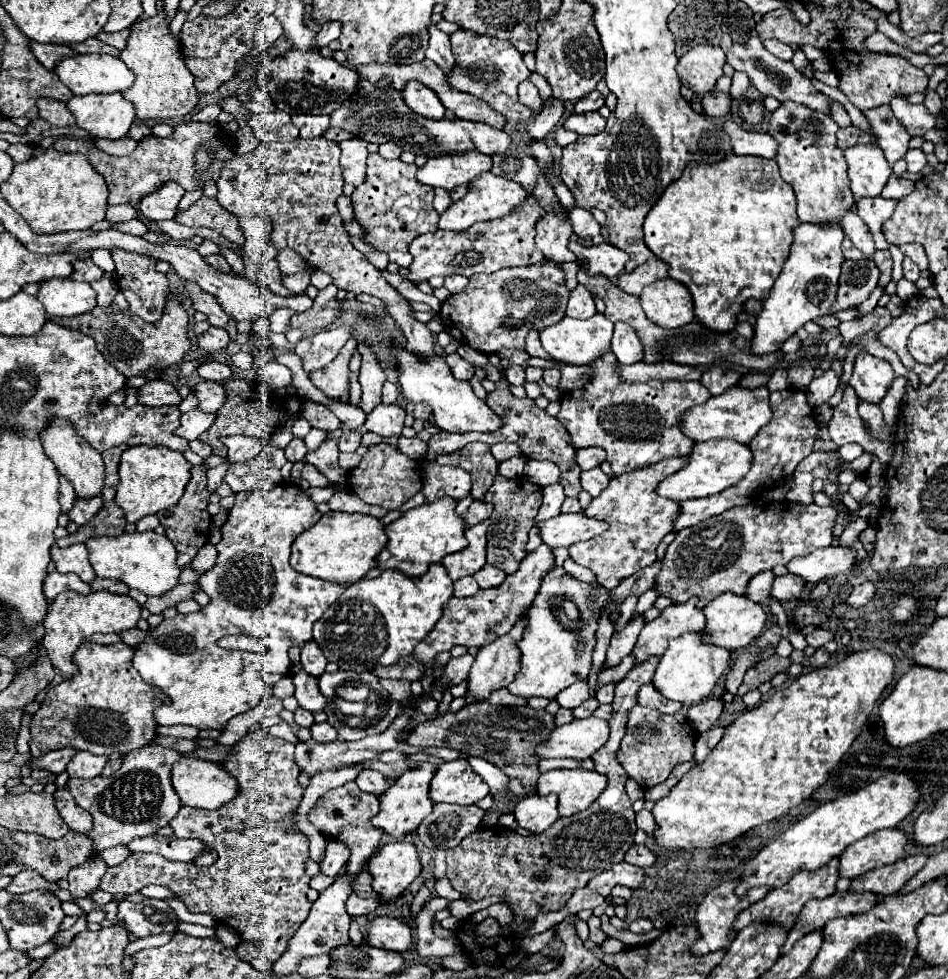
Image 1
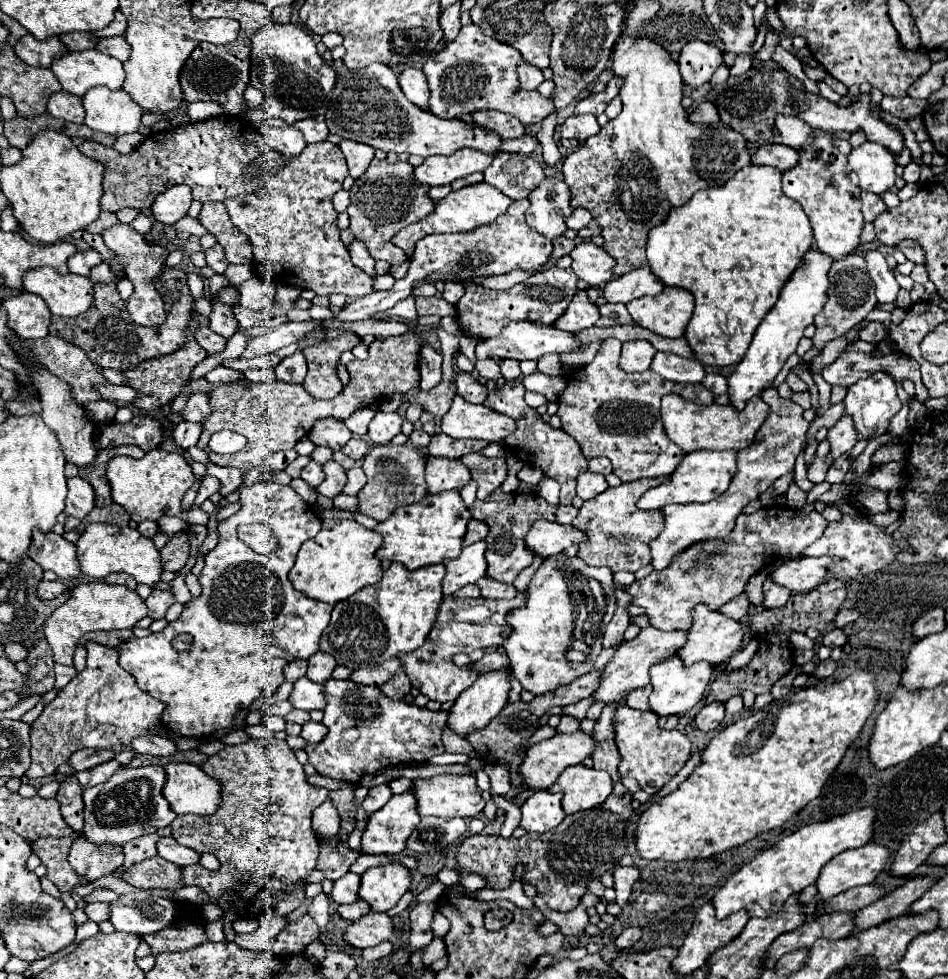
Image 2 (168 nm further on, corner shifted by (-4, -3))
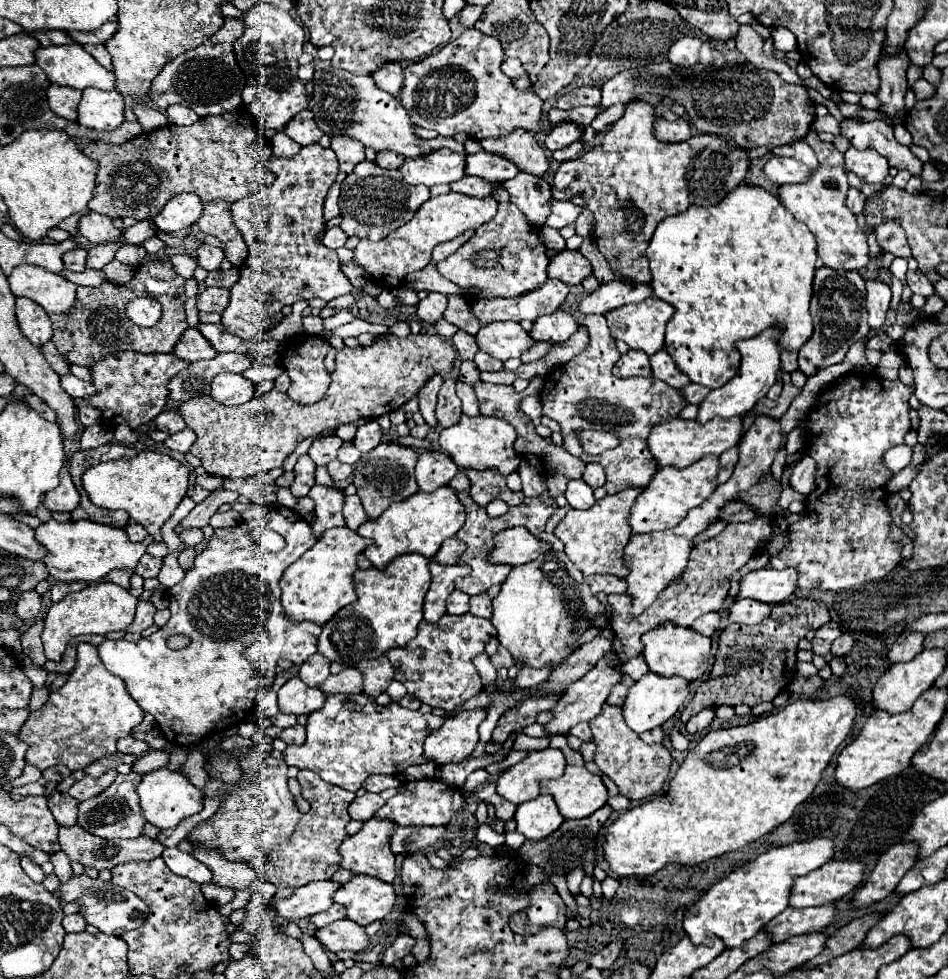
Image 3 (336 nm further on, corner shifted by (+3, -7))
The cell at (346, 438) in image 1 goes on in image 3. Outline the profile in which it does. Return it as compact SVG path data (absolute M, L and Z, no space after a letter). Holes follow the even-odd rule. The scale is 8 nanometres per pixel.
M342 444L342 448L338 450L338 460L344 464L356 464L360 460L360 450L354 448L352 444Z

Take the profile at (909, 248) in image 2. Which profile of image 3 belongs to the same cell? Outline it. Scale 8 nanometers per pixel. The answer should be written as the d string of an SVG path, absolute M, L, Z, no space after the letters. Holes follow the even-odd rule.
M884 220L884 224L880 224L874 230L874 234L876 234L880 248L884 248L886 252L892 252L894 256L902 256L902 258L912 256L910 246L906 242L906 234L898 220Z

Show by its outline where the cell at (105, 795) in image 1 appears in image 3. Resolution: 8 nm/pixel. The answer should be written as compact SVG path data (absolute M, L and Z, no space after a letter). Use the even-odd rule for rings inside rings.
M118 774L114 784L104 790L100 796L94 796L90 800L80 802L78 806L78 824L104 840L114 840L114 838L136 838L142 834L142 826L146 820L140 816L140 802L136 800L136 786L140 784L142 776L140 774Z

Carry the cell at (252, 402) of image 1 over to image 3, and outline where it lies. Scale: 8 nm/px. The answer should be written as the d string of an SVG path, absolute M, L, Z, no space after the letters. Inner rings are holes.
M382 334L374 338L374 344L370 346L356 346L356 348L342 348L336 356L336 368L332 372L332 384L326 392L326 396L310 406L296 404L290 400L284 392L270 390L258 398L252 398L246 404L240 406L224 406L212 400L210 396L192 398L184 404L180 404L178 412L184 418L186 426L196 432L196 446L190 448L190 452L202 460L202 466L208 474L220 476L220 478L248 478L248 476L260 476L266 474L278 466L296 450L296 446L310 436L318 436L322 430L342 426L348 422L354 422L358 418L378 418L382 414L390 414L392 410L398 410L402 404L406 404L412 396L418 394L418 390L434 376L442 372L450 372L456 364L456 350L454 346L438 336L438 334L408 334L406 338L396 338L394 334Z

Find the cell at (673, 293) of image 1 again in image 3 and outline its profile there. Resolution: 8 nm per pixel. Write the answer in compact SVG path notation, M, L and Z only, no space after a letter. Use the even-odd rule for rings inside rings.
M656 296L606 314L612 338L622 340L632 350L642 350L648 356L664 348L664 330L670 318L672 306Z

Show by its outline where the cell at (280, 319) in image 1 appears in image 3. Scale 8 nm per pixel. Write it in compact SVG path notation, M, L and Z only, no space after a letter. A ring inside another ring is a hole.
M309 315L303 317L302 324L306 328L307 334L319 335L324 330L322 318L319 316Z

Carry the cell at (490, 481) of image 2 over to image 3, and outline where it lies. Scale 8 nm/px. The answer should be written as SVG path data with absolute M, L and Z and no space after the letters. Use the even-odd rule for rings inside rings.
M466 470L472 486L470 496L478 506L488 506L492 500L504 500L508 506L518 506L525 499L522 492L510 492L504 476L496 476L496 472L476 472Z

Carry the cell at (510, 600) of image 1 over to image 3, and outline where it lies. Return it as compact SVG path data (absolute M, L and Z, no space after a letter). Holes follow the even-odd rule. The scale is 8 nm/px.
M444 614L436 624L420 622L416 640L408 642L404 648L390 648L386 656L394 666L394 680L402 682L410 696L432 708L452 712L468 698L482 692L482 682L473 660L484 652L484 646L492 636L496 636L496 628L490 620L480 620L472 614Z

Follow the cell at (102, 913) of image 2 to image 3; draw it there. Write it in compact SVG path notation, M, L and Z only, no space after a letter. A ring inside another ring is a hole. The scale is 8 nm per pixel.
M70 914L70 916L64 916L62 926L64 926L66 932L84 932L86 920L84 920L84 916L80 916L80 914Z

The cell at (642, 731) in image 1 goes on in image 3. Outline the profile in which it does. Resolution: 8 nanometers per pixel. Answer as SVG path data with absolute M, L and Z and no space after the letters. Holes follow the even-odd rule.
M604 704L600 716L596 716L590 722L590 730L594 734L596 742L596 754L594 762L598 768L608 774L614 784L618 786L620 794L626 796L628 800L646 800L654 794L658 794L664 786L664 780L670 774L670 752L662 744L646 744L636 736L622 720L620 708Z

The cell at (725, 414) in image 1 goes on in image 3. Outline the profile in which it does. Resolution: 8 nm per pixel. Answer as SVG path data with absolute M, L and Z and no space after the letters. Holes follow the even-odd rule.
M714 418L708 424L696 424L694 420L668 420L664 424L658 424L658 428L652 428L648 436L648 450L658 466L674 466L674 468L686 468L692 462L700 460L706 454L720 456L724 450L738 444L742 434L742 418Z

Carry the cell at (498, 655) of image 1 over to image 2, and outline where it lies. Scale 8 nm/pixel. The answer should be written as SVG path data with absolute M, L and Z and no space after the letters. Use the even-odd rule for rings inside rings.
M509 666L479 676L475 684L461 692L459 700L455 700L455 706L451 708L451 720L447 720L449 728L453 728L459 736L467 736L469 732L483 728L507 704L511 690L509 678Z

